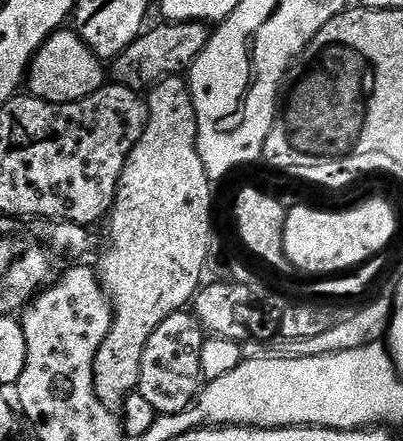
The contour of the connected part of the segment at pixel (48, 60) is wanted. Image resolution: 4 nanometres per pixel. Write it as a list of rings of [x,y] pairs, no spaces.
[[[62,29],[49,36],[34,55],[27,72],[28,94],[36,99],[52,103],[74,103],[80,99],[91,97],[99,88],[106,86],[107,71],[102,60],[82,41],[73,29]]]

